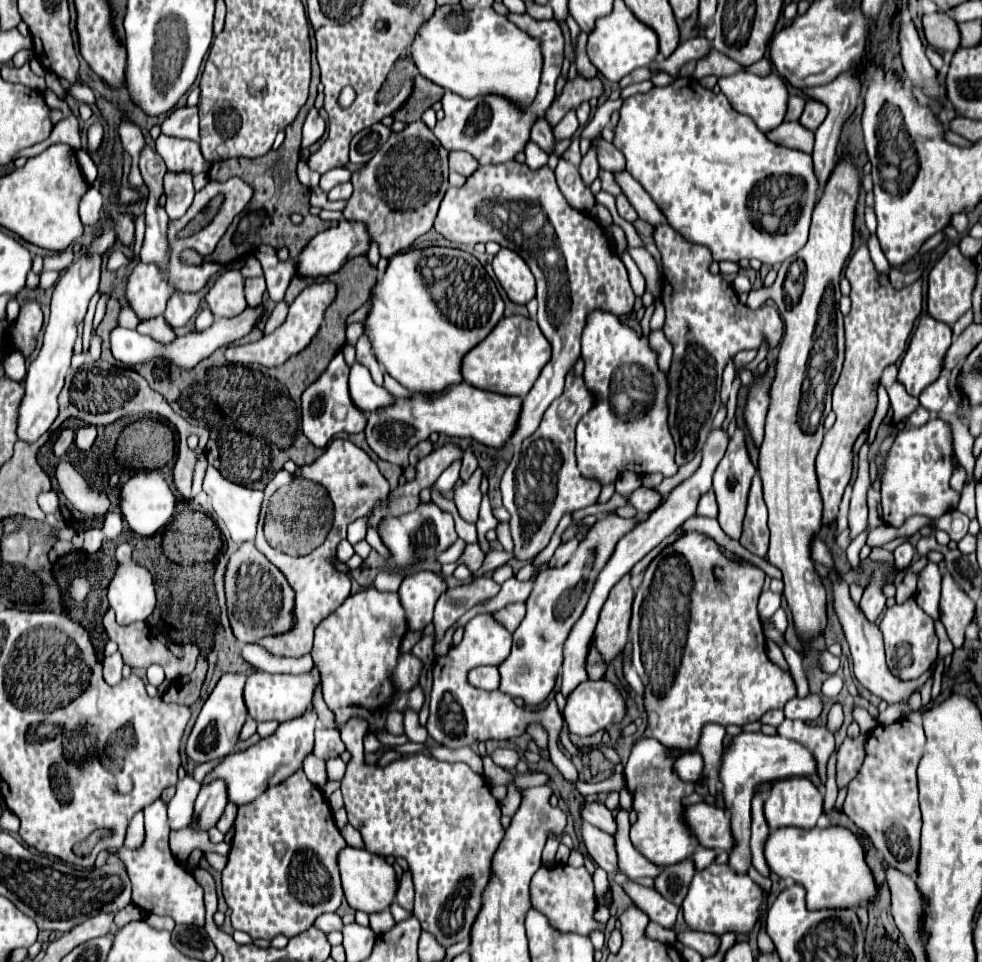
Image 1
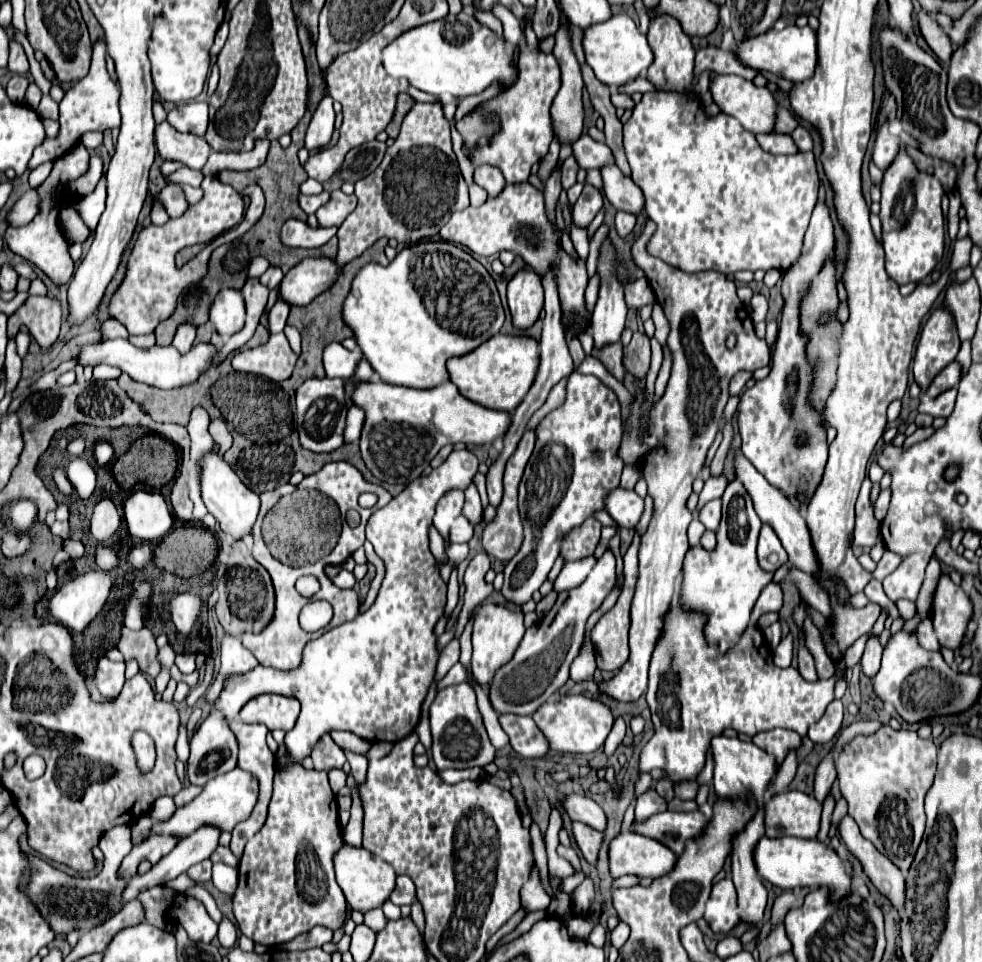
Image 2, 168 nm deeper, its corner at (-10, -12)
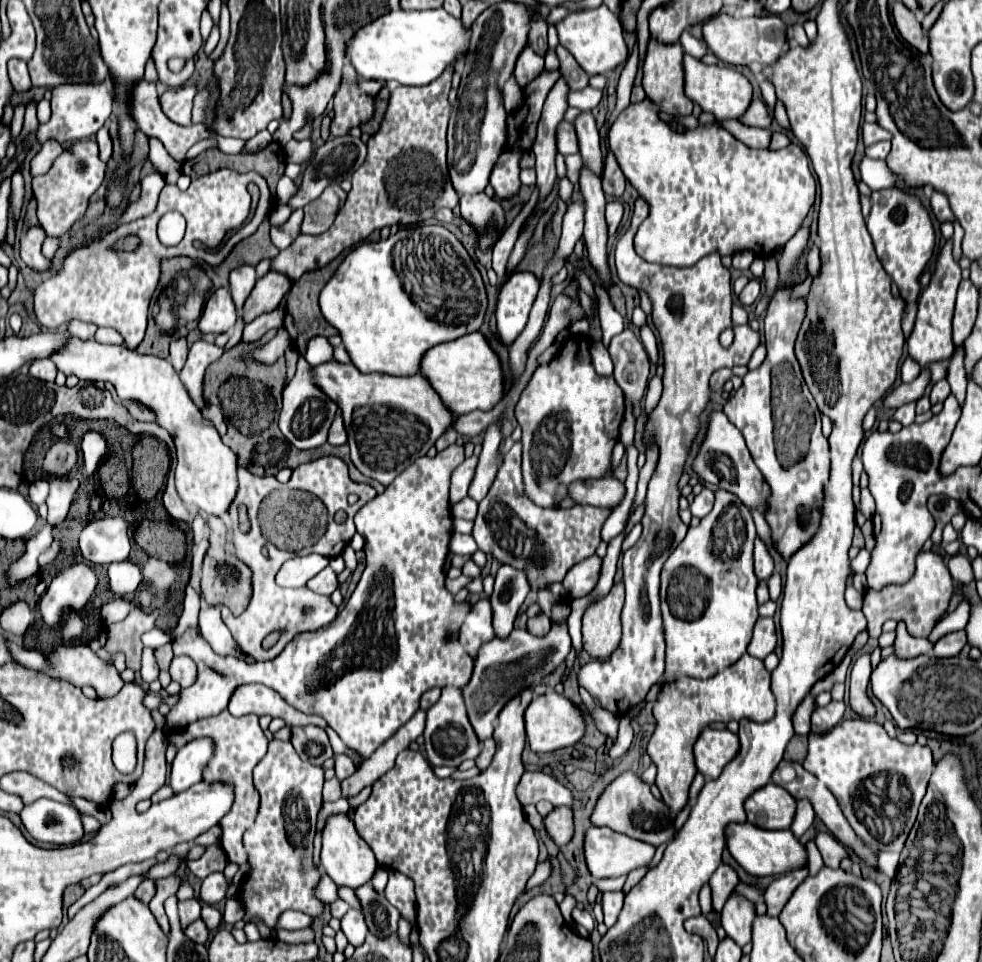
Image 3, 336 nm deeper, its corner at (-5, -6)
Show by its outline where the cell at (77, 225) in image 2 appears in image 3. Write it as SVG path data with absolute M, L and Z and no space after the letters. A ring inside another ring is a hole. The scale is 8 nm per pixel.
M85 139L85 141L75 141L70 148L65 149L45 175L33 177L33 193L39 203L37 217L47 237L65 235L85 215L87 201L103 185L105 173L107 173L107 163L99 159L97 141Z

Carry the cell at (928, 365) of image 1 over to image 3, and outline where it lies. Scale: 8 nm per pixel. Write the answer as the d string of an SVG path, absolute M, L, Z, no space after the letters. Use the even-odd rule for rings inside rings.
M941 249L937 265L935 265L935 273L931 275L931 283L921 291L917 321L907 341L909 355L921 367L927 367L933 361L947 359L955 351L955 345L951 341L951 319L953 319L953 307L955 307L955 295L957 295L959 281L961 281L961 267L953 261L951 249Z

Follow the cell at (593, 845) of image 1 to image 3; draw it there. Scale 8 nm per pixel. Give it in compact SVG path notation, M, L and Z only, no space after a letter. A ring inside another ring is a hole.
M555 807L545 819L543 827L547 835L559 845L567 845L569 839L573 837L573 813L569 807Z

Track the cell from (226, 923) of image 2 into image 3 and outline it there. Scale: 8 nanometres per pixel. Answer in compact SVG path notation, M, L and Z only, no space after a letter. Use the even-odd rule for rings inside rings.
M203 903L201 919L203 919L203 923L205 923L209 929L217 929L217 927L219 927L219 923L221 923L221 913L219 913L213 905Z

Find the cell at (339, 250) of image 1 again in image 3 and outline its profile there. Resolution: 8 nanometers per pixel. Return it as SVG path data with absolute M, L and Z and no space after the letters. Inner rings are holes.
M269 271L265 277L259 277L255 289L249 293L243 305L243 321L251 323L255 317L277 309L281 299L289 293L289 289L291 281L283 273Z

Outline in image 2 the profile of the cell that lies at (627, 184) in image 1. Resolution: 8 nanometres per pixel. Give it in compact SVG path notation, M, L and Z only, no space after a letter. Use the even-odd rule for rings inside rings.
M608 165L602 169L604 179L604 195L608 201L620 209L634 215L640 215L644 211L644 193L636 183L632 183L632 177L624 175L616 165Z

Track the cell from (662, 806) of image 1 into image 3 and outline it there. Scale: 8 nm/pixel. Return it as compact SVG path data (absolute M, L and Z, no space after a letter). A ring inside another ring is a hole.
M589 827L585 831L583 851L585 851L587 869L589 869L591 877L595 877L595 879L627 875L629 871L633 871L637 867L649 865L653 855L655 855L655 847L653 845L645 845L643 841L635 841L635 839L631 839L627 835L619 835L613 829L607 829L607 827Z

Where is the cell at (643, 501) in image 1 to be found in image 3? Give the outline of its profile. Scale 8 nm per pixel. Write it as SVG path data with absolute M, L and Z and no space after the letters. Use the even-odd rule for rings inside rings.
M617 477L583 479L571 485L571 497L575 503L587 503L593 507L617 507L625 495L625 487Z

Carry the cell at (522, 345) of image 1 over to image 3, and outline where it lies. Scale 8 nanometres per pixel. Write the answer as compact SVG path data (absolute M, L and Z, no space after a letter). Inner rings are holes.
M479 331L431 347L423 355L419 373L427 377L429 385L433 385L435 393L439 393L443 405L447 405L453 415L463 415L475 409L491 411L501 401L505 391L499 359Z

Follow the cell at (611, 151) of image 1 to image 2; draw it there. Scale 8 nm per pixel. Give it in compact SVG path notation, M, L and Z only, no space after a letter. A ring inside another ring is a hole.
M584 135L574 145L574 157L582 169L600 169L606 163L616 163L610 147L606 143L598 143L592 137Z

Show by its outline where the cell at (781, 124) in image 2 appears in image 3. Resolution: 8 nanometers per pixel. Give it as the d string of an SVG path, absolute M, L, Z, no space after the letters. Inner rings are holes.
M753 99L751 105L747 107L747 113L743 113L743 117L739 117L739 121L743 125L751 125L751 127L769 127L771 119L773 117L761 99Z

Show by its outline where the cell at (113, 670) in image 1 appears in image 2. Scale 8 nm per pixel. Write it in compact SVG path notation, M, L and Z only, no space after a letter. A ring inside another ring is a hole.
M102 657L98 661L98 669L96 669L96 687L102 693L102 697L110 699L116 697L124 685L124 663L114 663L106 657Z

